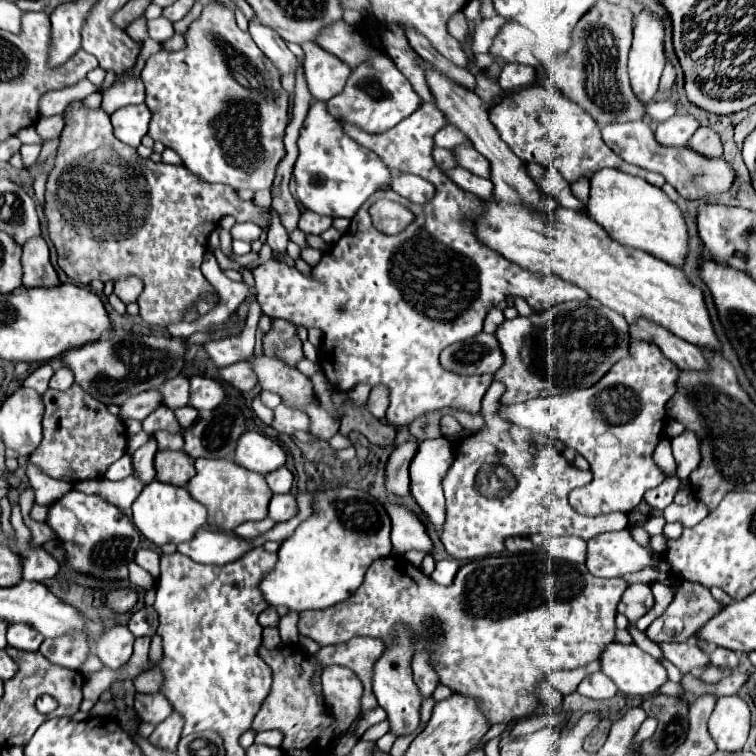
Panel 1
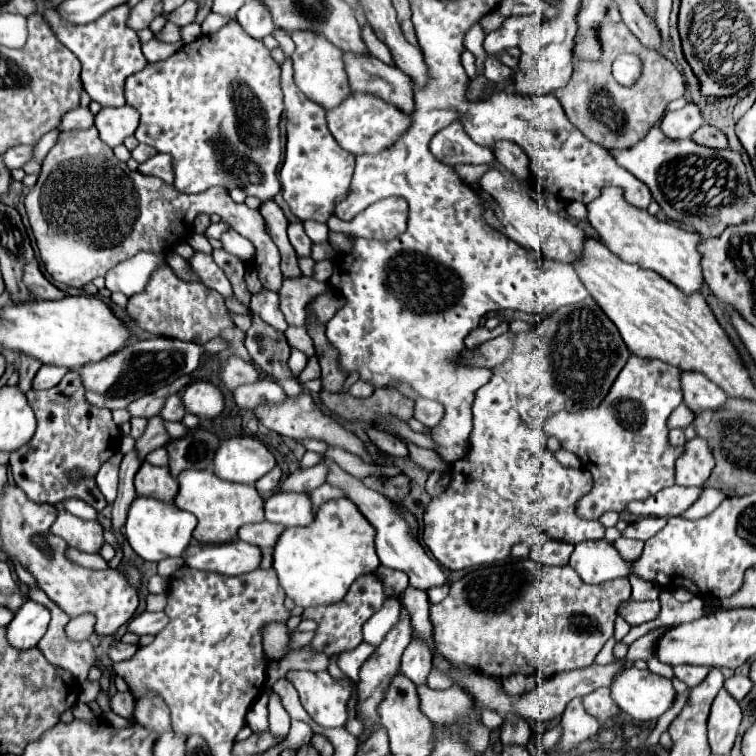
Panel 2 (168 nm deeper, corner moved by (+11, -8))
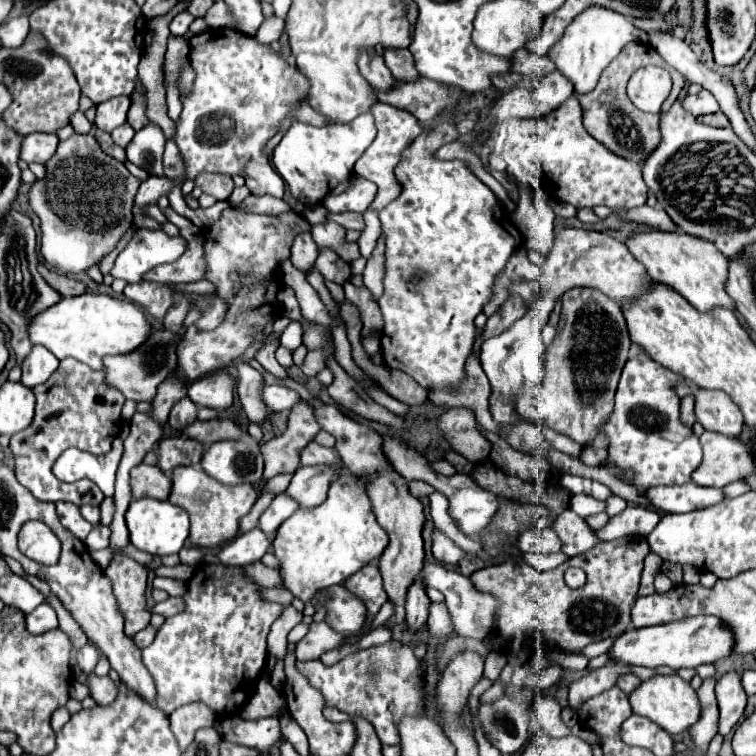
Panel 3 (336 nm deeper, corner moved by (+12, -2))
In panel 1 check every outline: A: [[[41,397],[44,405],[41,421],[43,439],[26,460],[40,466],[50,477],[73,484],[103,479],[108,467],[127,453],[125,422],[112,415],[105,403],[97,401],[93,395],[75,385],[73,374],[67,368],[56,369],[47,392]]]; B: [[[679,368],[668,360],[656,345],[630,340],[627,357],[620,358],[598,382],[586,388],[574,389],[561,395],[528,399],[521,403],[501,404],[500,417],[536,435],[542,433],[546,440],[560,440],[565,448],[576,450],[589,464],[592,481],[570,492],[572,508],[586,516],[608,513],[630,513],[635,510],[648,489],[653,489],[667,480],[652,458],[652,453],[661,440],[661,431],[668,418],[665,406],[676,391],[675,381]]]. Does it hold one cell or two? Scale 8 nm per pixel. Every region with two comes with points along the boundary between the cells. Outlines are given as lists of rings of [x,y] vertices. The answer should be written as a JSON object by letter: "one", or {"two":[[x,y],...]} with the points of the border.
{"A":{"two":[[73,383],[65,391],[49,388]]},"B":"one"}

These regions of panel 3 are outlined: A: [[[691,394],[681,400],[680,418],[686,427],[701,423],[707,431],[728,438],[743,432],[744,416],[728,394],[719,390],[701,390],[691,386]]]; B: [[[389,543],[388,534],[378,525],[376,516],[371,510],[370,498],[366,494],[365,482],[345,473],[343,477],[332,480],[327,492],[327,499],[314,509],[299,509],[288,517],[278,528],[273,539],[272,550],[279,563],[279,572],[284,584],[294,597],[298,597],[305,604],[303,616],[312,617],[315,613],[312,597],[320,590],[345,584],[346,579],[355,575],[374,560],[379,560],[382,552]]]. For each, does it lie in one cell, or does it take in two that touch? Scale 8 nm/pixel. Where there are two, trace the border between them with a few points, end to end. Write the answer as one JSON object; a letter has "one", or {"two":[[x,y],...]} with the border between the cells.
{"A":{"two":[[690,394],[693,396],[693,413],[697,421]]},"B":"one"}

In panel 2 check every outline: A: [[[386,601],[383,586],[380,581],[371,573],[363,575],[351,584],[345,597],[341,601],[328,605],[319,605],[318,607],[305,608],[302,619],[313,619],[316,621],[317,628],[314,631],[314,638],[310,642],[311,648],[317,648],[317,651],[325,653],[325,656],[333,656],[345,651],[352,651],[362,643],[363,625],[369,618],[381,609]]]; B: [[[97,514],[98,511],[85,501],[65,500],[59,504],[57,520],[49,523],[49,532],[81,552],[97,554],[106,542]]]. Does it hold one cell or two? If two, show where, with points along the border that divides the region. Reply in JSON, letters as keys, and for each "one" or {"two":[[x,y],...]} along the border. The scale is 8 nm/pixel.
{"A":"one","B":{"two":[[59,507],[65,508],[82,519],[96,520]]}}

